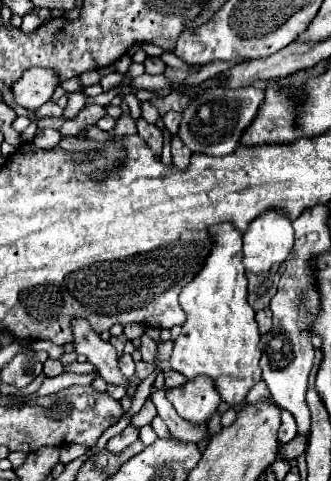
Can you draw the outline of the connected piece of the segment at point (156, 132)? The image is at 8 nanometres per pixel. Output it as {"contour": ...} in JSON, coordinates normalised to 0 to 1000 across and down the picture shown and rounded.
{"contour":[[[432,245],[414,249],[414,270],[420,270],[420,283],[444,295],[444,304],[468,316],[474,328],[486,328],[486,308],[492,308],[492,279],[474,262],[438,254]]]}

